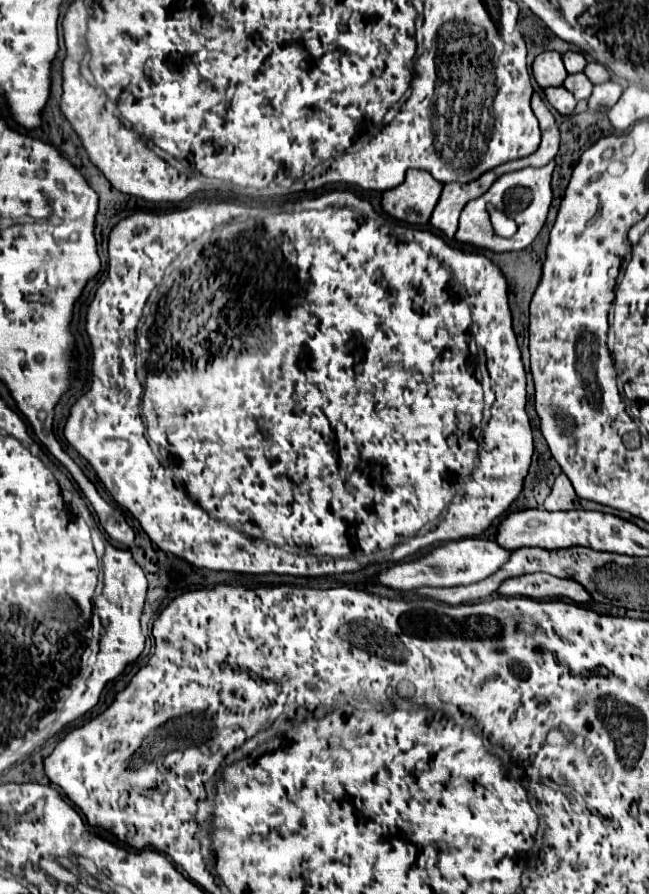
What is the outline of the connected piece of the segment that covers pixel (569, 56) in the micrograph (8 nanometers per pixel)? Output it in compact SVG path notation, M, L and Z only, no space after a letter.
M568 51L564 55L564 65L566 65L568 73L580 73L588 65L588 61L586 61L586 57L580 51Z

